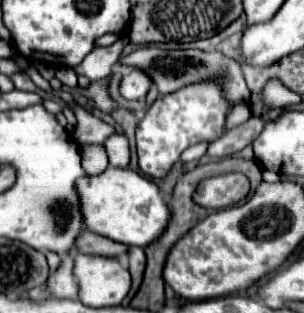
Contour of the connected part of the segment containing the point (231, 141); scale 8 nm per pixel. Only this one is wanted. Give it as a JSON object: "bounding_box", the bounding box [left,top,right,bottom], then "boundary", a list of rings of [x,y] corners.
{"bounding_box":[206,113,266,157],"boundary":[[[252,113],[252,117],[246,123],[238,125],[238,127],[232,127],[218,141],[210,143],[206,155],[210,155],[210,157],[226,157],[226,155],[238,153],[240,149],[250,145],[262,133],[264,125],[266,125],[264,113]]]}

